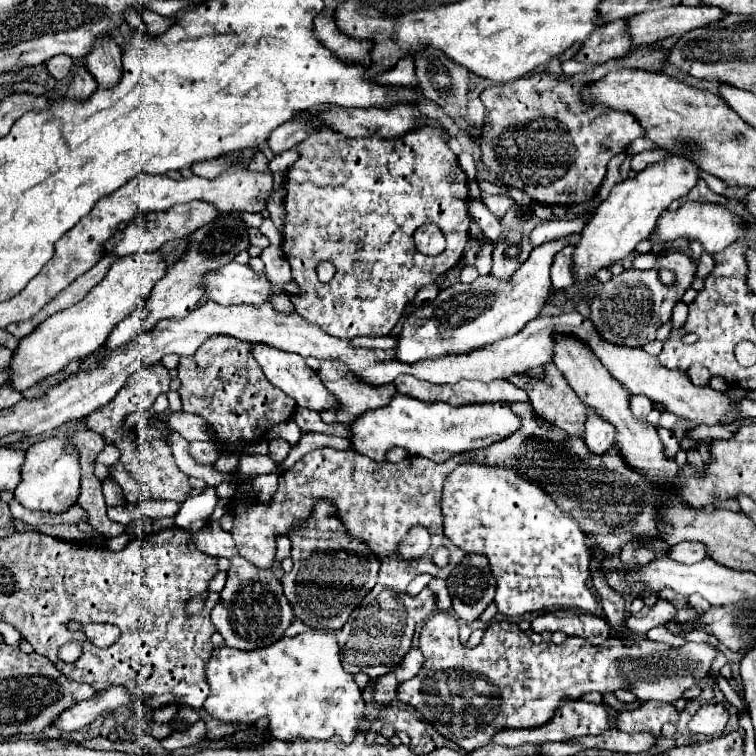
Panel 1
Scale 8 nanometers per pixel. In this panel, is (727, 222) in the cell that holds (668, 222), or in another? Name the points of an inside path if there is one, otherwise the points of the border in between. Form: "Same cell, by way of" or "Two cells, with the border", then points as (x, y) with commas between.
Same cell, by way of (727, 227)

